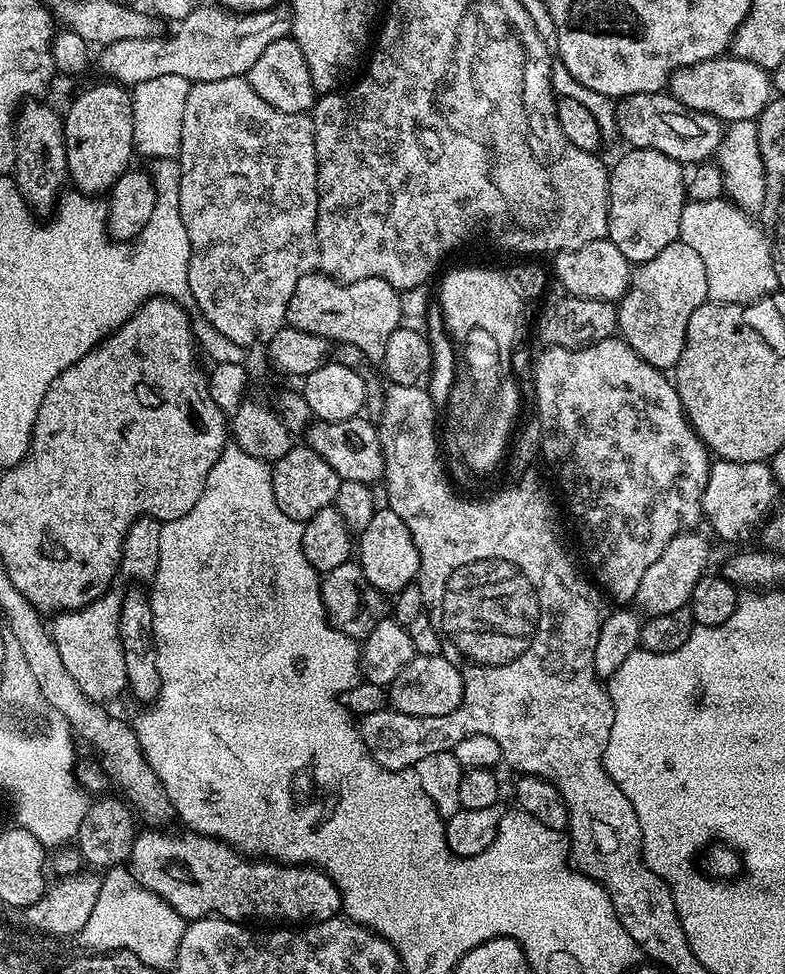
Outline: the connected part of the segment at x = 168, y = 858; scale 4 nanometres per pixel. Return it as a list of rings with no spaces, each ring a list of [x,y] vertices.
[[[168,830],[141,831],[130,849],[130,871],[146,890],[158,894],[185,921],[203,920],[215,914],[221,920],[249,923],[248,920],[270,920],[273,924],[298,924],[333,919],[341,911],[340,892],[336,884],[319,868],[277,864],[275,860],[245,858],[235,848],[230,848],[211,836],[188,834],[183,840],[171,836]]]

